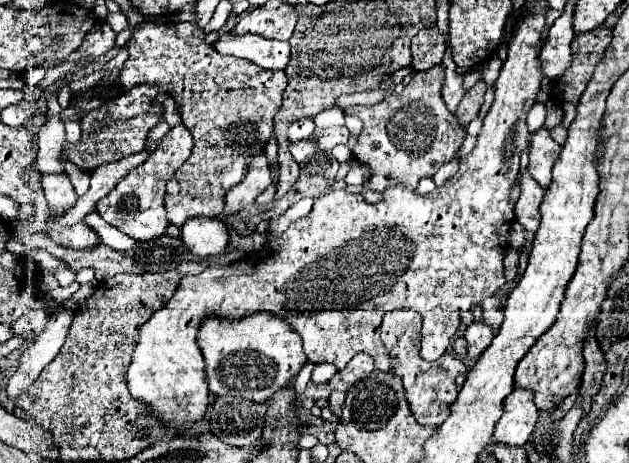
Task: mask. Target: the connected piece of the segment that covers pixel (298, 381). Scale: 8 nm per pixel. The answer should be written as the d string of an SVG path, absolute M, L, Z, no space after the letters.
M306 362L304 364L304 368L300 368L300 372L298 372L298 376L294 378L294 382L292 382L292 386L296 388L296 392L298 394L302 394L304 392L304 388L306 388L306 384L310 382L310 374L312 374L312 370L314 370L314 362Z

